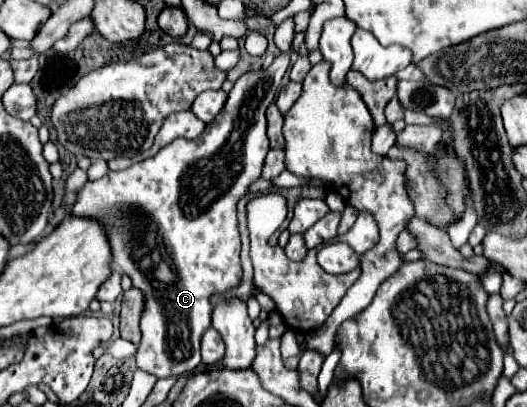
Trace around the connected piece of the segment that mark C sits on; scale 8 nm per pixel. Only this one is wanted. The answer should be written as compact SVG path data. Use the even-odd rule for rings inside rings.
M287 18L281 26L277 26L275 30L275 44L277 48L283 50L281 56L277 56L273 60L273 64L269 68L261 68L261 70L249 70L245 72L233 86L233 90L229 92L229 98L223 106L223 110L219 112L219 116L205 126L203 134L193 138L193 140L187 140L187 138L177 138L173 140L171 144L167 144L165 148L161 148L153 158L147 158L143 162L137 162L133 164L131 168L127 170L119 170L119 172L107 172L103 178L99 180L93 180L93 182L87 182L83 186L83 190L77 194L77 202L75 206L71 208L71 214L75 216L93 216L97 220L101 220L105 224L105 228L109 228L109 238L111 238L111 244L113 244L113 264L115 268L119 268L121 272L125 272L131 280L133 280L133 286L141 288L145 292L145 312L141 316L141 332L143 332L143 338L137 346L137 352L135 352L135 360L137 360L137 366L157 378L171 378L171 376L181 376L185 372L191 372L199 366L201 362L201 356L199 356L199 340L203 336L203 332L211 326L211 304L209 304L209 298L213 294L223 294L227 292L229 288L235 288L237 284L241 284L241 260L239 260L239 252L241 252L241 240L239 240L239 230L237 230L237 202L247 194L247 188L251 182L255 182L259 176L261 176L261 168L263 168L263 162L265 162L265 156L269 152L269 138L267 138L267 120L265 120L265 110L269 108L269 104L275 100L275 96L279 94L279 86L281 86L281 78L289 66L289 46L293 42L293 18Z

